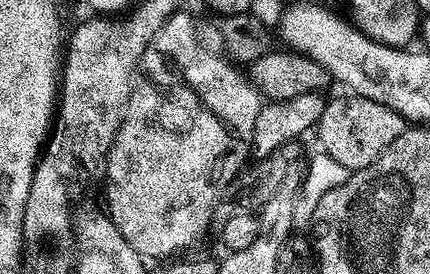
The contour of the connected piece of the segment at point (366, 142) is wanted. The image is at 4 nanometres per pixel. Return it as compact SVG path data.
M359 96L347 97L336 98L325 105L318 131L320 130L319 149L351 172L374 164L374 160L378 160L378 156L382 156L382 152L386 152L386 148L390 148L398 136L402 136L406 123L401 114L386 108L386 104L378 104Z

